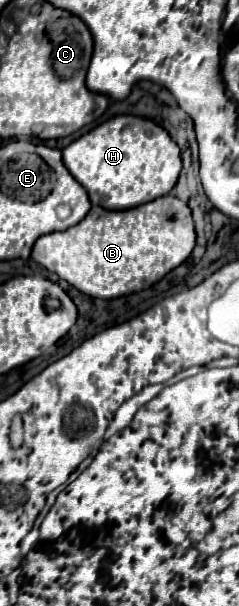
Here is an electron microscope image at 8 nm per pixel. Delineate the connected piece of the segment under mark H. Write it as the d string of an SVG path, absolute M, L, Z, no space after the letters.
M116 115L72 141L62 151L62 161L88 191L92 205L104 209L132 209L164 197L176 185L182 169L180 149L168 131L134 115Z

